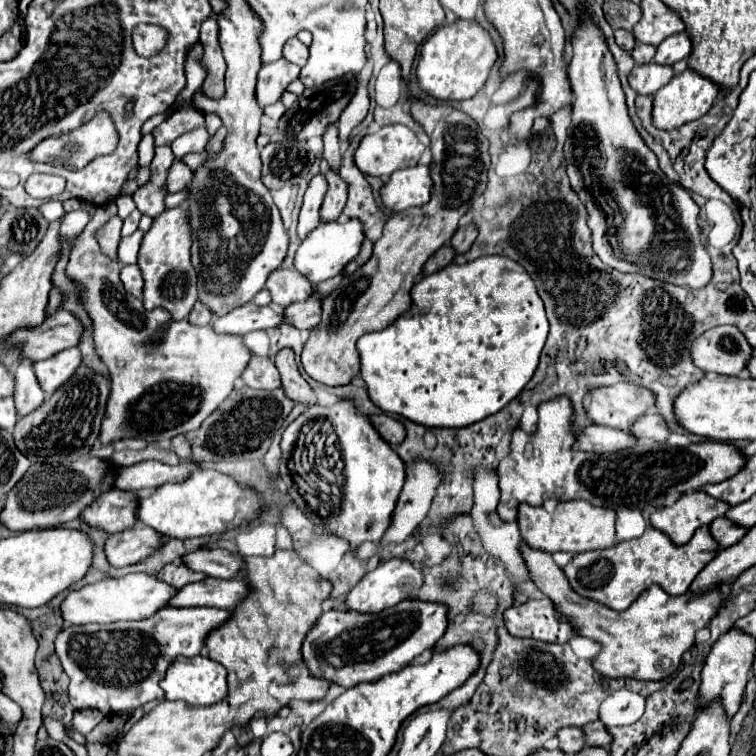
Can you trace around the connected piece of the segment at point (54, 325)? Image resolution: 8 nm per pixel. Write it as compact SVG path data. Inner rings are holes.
M58 309L54 315L46 317L36 329L18 329L10 343L22 343L20 357L32 357L34 361L52 357L68 347L76 347L82 339L84 325L66 309Z

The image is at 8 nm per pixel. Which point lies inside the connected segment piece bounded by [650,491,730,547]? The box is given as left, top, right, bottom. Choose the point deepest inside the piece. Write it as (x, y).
(679, 521)

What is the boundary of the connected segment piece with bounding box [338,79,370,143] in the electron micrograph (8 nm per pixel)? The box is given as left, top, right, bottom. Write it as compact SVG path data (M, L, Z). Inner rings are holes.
M358 79L358 89L356 89L354 97L350 99L348 107L344 109L344 113L338 119L338 131L340 131L340 141L342 143L348 143L352 129L358 127L364 121L364 117L368 113L368 107L370 107L368 87Z

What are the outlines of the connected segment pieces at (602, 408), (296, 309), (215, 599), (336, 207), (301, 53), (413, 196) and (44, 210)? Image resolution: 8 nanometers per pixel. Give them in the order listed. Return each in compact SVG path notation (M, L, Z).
M616 383L610 387L594 387L584 405L592 423L626 431L636 417L652 407L652 393L632 383Z
M314 291L308 299L296 301L284 309L284 315L288 317L288 323L298 329L312 329L322 315L322 301L324 295Z
M206 577L200 583L188 583L168 601L172 607L216 607L232 609L248 595L244 579L214 579Z
M324 169L324 175L328 179L328 193L324 197L324 203L322 203L322 209L320 209L320 219L322 221L336 221L346 205L346 193L348 193L348 187L346 183L340 179L338 173L334 171L328 171Z
M290 39L286 45L284 45L284 59L304 67L306 65L306 59L308 59L308 47L302 45L298 39Z
M416 165L408 169L400 169L400 173L392 173L388 181L380 189L380 197L386 209L404 211L408 207L424 205L430 199L432 179L428 167Z
M62 202L45 203L45 204L41 205L38 208L38 210L40 211L40 213L42 213L43 217L48 222L52 222L54 220L57 220L65 214Z

